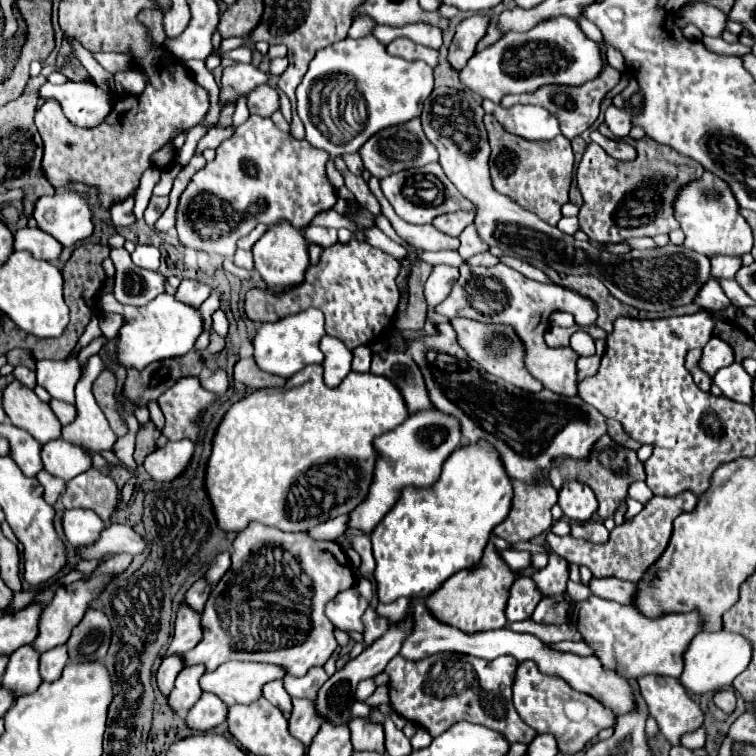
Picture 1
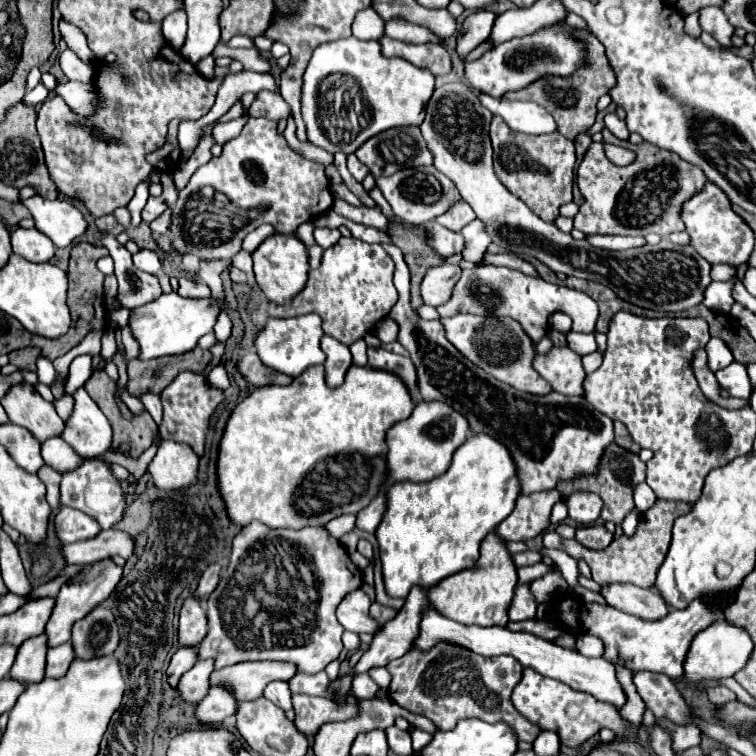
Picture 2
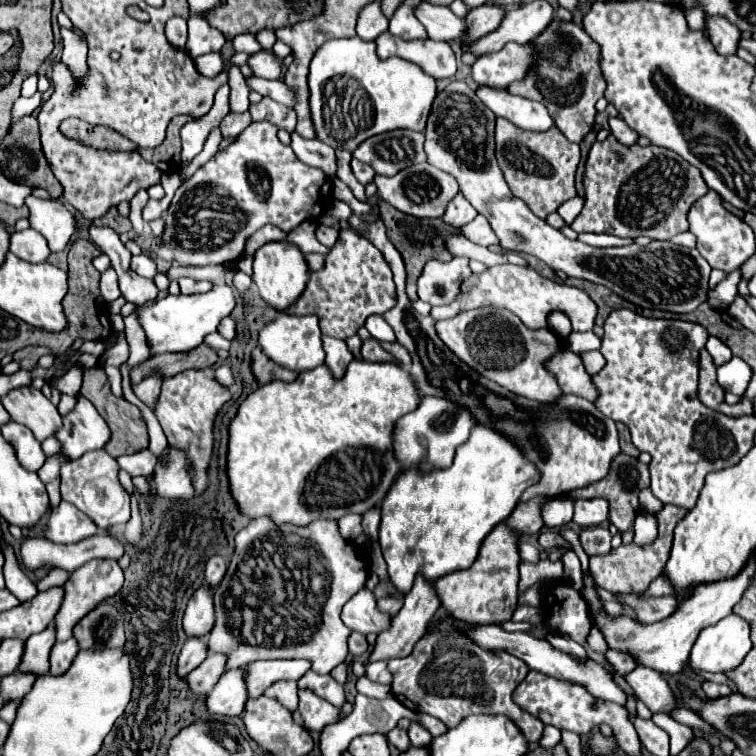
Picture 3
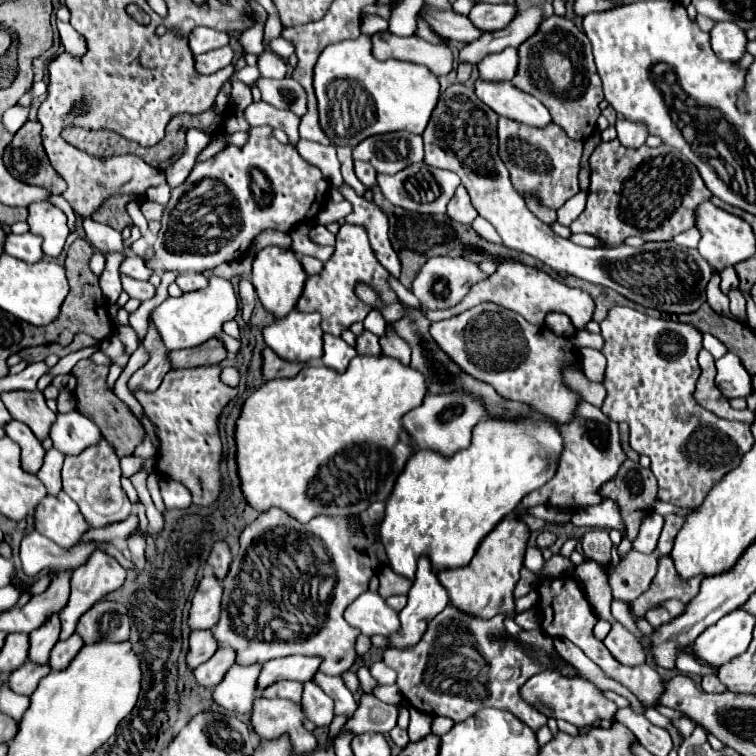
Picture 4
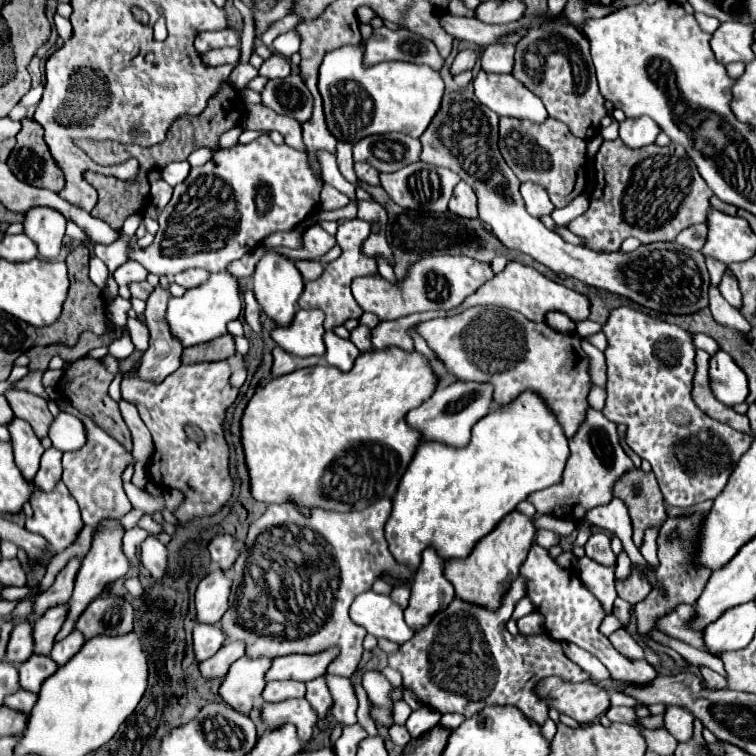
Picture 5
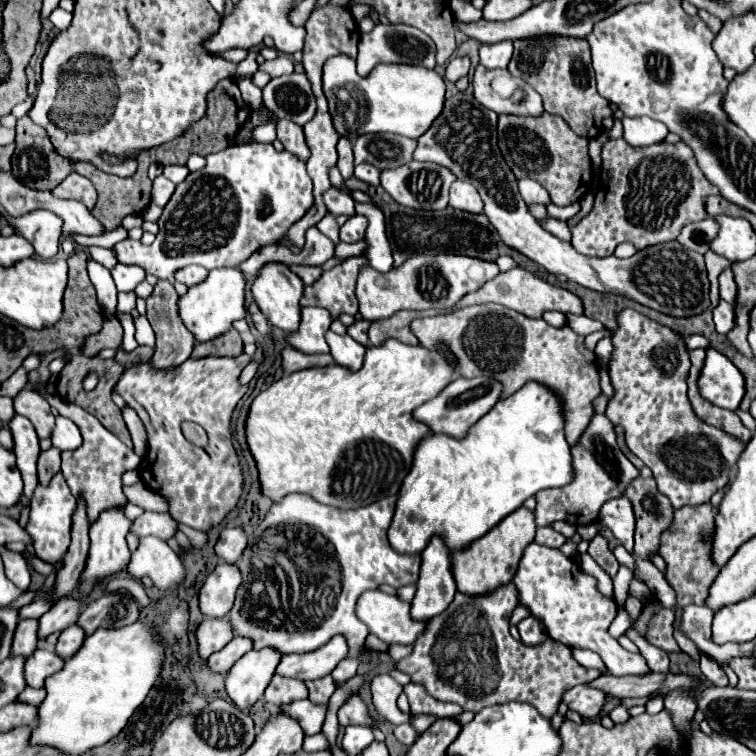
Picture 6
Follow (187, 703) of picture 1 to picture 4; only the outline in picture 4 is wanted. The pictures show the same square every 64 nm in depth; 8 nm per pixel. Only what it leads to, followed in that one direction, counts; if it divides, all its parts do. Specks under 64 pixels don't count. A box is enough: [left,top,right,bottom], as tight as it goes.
[194,646,236,688]

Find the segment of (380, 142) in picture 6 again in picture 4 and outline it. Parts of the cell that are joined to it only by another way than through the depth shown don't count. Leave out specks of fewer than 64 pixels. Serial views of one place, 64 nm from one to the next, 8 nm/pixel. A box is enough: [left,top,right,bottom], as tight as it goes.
[352,130,424,174]

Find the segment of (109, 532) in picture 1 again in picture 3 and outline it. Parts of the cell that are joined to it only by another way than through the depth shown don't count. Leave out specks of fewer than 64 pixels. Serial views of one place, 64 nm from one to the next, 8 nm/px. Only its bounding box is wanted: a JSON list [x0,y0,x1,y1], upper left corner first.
[22,532,126,572]

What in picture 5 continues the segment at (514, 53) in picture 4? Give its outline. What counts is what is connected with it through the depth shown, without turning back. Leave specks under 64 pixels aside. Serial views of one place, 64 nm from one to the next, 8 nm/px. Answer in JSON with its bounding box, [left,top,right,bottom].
[482,44,514,74]

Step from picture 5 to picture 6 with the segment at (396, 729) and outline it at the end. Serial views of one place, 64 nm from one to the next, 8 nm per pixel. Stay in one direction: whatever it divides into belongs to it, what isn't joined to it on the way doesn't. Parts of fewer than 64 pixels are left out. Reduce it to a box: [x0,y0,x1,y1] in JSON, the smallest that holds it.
[394,724,418,746]

